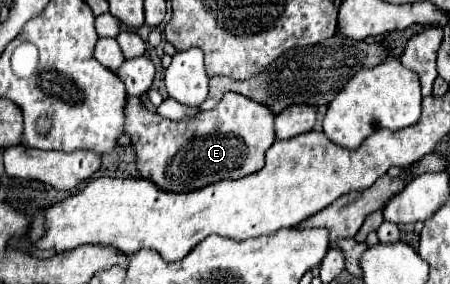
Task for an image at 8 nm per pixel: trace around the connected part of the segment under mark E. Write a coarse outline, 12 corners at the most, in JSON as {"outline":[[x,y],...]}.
{"outline":[[238,93],[170,121],[128,97],[138,171],[194,191],[264,167],[276,113]]}

